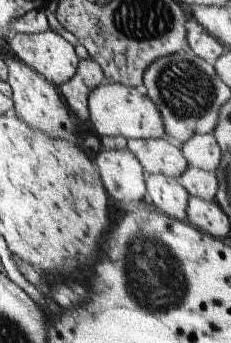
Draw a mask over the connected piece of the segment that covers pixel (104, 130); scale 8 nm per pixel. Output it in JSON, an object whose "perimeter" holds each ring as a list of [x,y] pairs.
{"perimeter":[[[103,82],[89,94],[87,100],[91,132],[99,137],[124,136],[130,139],[164,139],[168,138],[162,115],[147,94],[141,94],[136,87],[120,83]]]}

